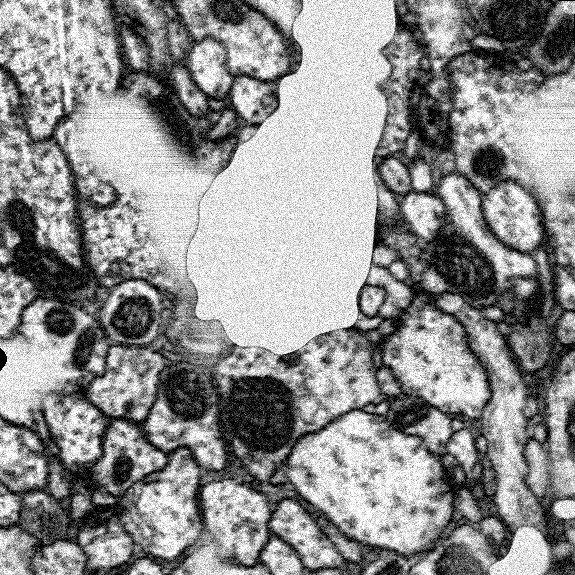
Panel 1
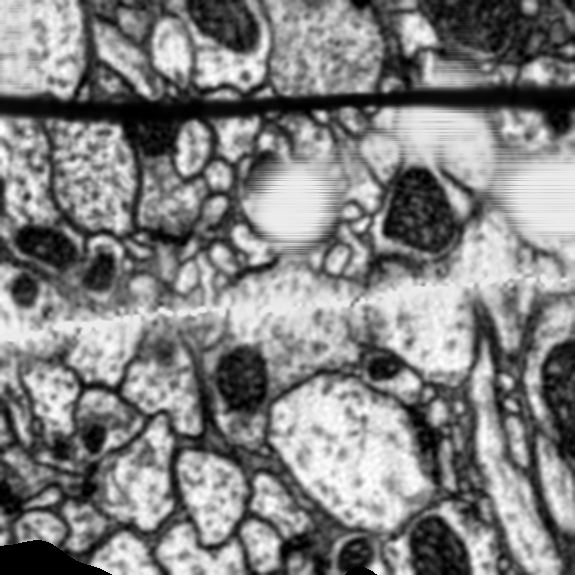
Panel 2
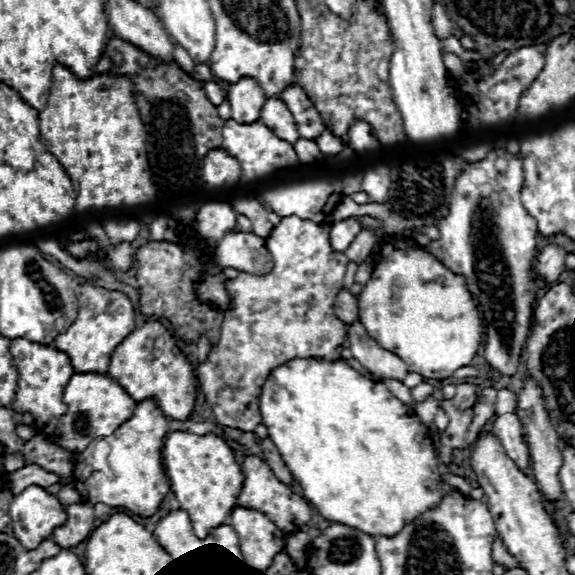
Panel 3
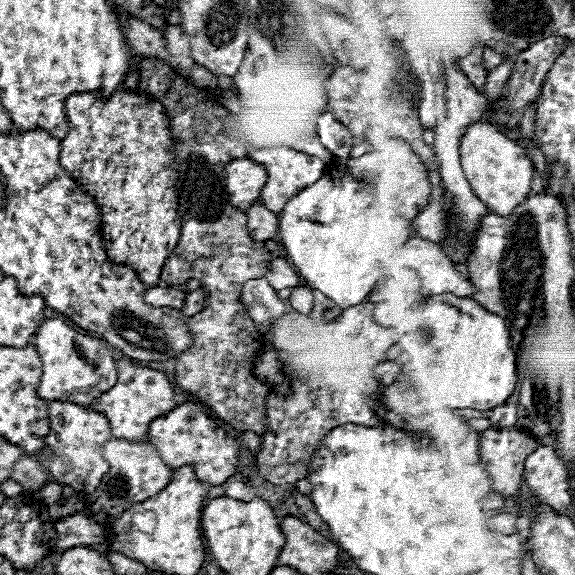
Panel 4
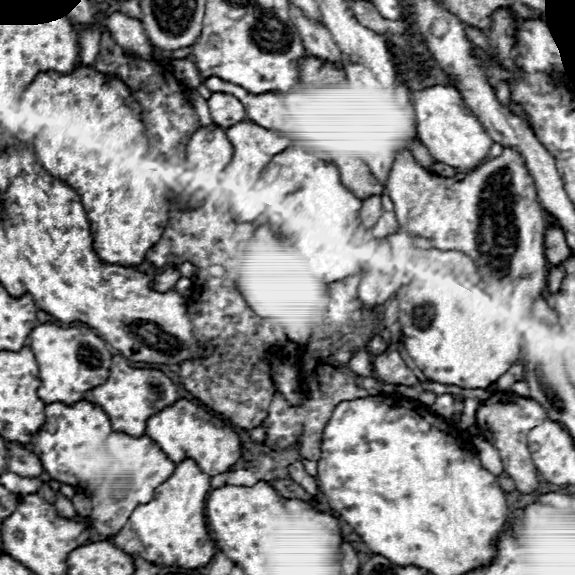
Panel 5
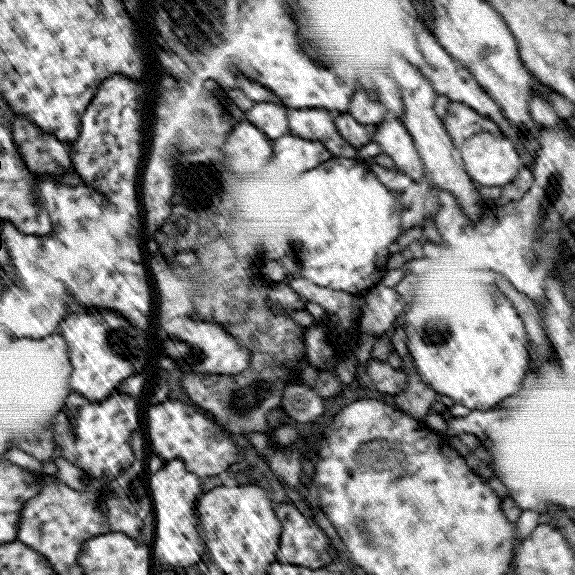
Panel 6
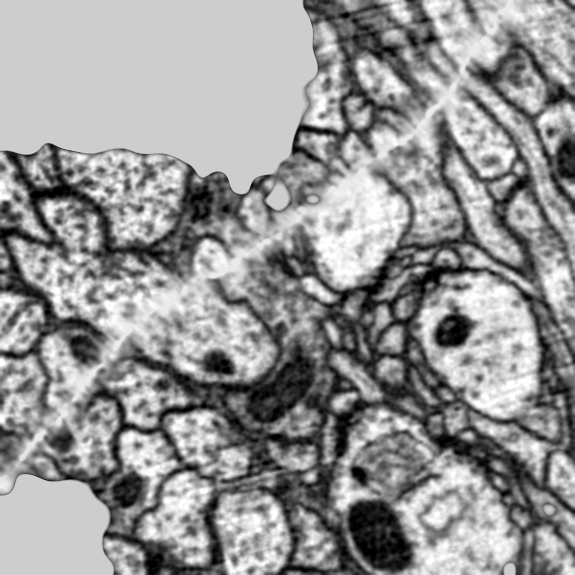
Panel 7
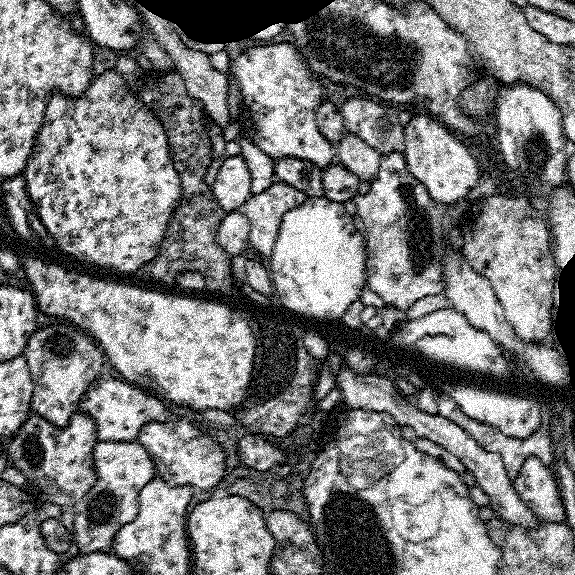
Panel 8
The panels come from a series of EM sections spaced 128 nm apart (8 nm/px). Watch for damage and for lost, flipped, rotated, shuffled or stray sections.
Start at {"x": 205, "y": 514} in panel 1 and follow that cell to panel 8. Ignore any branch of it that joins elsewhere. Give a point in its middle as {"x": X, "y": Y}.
{"x": 232, "y": 550}

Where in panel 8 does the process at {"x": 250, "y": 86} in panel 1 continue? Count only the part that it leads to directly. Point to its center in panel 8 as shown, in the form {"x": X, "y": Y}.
{"x": 262, "y": 168}

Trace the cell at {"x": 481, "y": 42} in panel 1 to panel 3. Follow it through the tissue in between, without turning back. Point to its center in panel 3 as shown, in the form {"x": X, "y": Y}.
{"x": 442, "y": 26}

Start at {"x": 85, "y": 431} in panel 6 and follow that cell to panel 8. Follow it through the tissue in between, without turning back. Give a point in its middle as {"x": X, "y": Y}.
{"x": 58, "y": 461}

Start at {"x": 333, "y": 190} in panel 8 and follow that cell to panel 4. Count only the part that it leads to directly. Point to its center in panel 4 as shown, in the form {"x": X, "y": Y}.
{"x": 337, "y": 139}

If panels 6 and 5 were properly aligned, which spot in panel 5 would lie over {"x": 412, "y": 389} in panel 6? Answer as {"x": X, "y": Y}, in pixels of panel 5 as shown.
{"x": 411, "y": 375}

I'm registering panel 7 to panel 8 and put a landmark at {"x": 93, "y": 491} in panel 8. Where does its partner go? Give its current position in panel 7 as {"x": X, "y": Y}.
{"x": 119, "y": 479}

